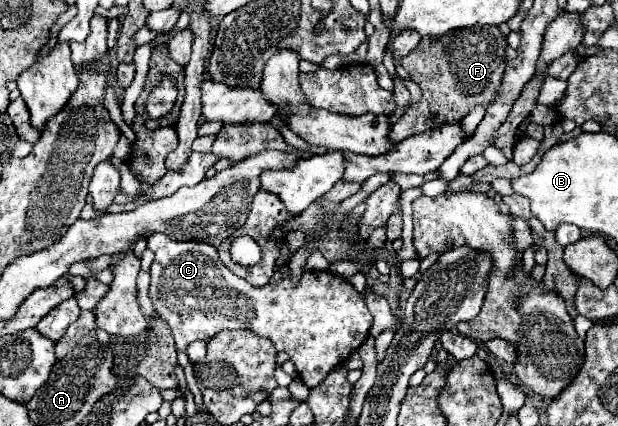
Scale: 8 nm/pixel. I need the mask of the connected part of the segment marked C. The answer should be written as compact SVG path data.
M151 234L149 248L155 252L155 260L151 264L151 288L149 296L155 306L155 314L159 314L169 328L173 330L173 338L177 350L185 352L187 346L195 340L209 340L221 330L253 330L257 336L265 336L273 340L277 352L291 354L291 360L297 368L299 378L307 388L315 388L325 380L325 376L347 362L347 358L367 340L369 328L373 322L371 312L365 304L365 294L357 292L345 278L331 272L303 272L303 278L297 286L291 284L289 268L281 266L279 270L285 274L279 286L265 284L261 288L253 288L243 278L235 276L221 260L213 246L201 242L175 242L165 234Z

